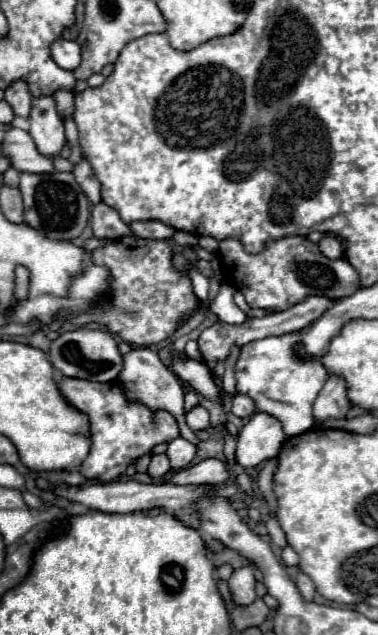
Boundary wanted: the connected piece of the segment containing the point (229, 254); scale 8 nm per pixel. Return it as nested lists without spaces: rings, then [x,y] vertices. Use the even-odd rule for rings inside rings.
[[[284,236],[278,240],[268,240],[264,244],[264,250],[256,254],[246,252],[240,240],[226,238],[220,242],[218,256],[222,260],[222,270],[228,274],[232,284],[246,296],[250,308],[274,308],[280,312],[290,308],[290,304],[302,300],[302,296],[320,294],[346,298],[362,288],[358,272],[354,272],[348,260],[328,260],[318,250],[318,244],[310,242],[306,236]]]

